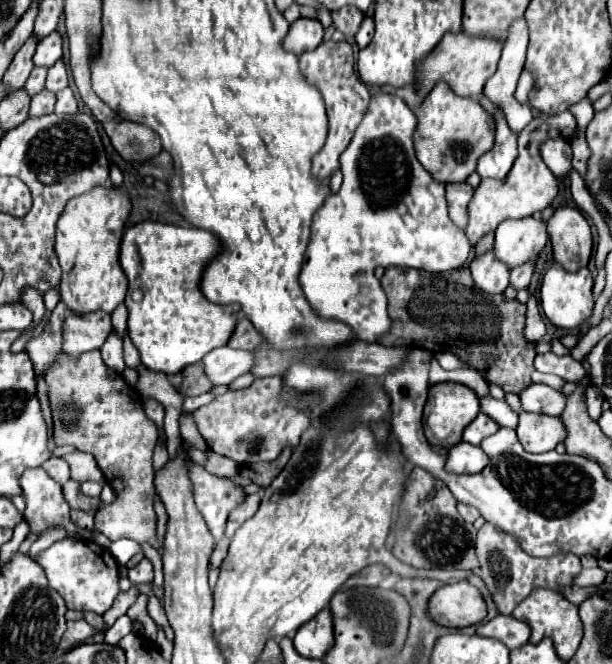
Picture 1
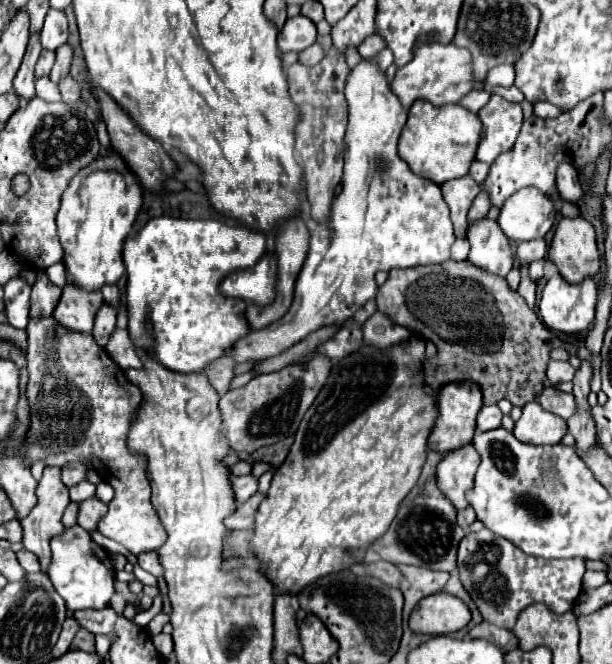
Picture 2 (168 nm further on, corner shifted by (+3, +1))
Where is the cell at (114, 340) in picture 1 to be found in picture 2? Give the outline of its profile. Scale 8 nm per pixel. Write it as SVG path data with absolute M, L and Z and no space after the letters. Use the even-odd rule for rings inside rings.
M104 302L100 306L100 312L96 314L94 330L92 330L92 336L98 342L98 346L106 346L108 344L108 338L110 338L114 328L116 328L116 308Z

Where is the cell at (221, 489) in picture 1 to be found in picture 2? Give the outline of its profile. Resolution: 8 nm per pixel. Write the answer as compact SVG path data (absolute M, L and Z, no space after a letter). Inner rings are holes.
M248 474L248 476L234 476L232 486L236 490L236 500L238 504L244 504L256 490L258 490L258 478Z

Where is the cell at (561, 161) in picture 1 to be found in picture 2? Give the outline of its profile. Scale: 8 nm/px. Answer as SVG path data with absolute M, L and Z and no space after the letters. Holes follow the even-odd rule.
M560 164L558 166L558 174L556 174L556 186L558 186L558 192L560 196L566 200L566 202L572 202L572 204L578 204L584 196L584 190L578 182L578 170L572 166L572 164Z

